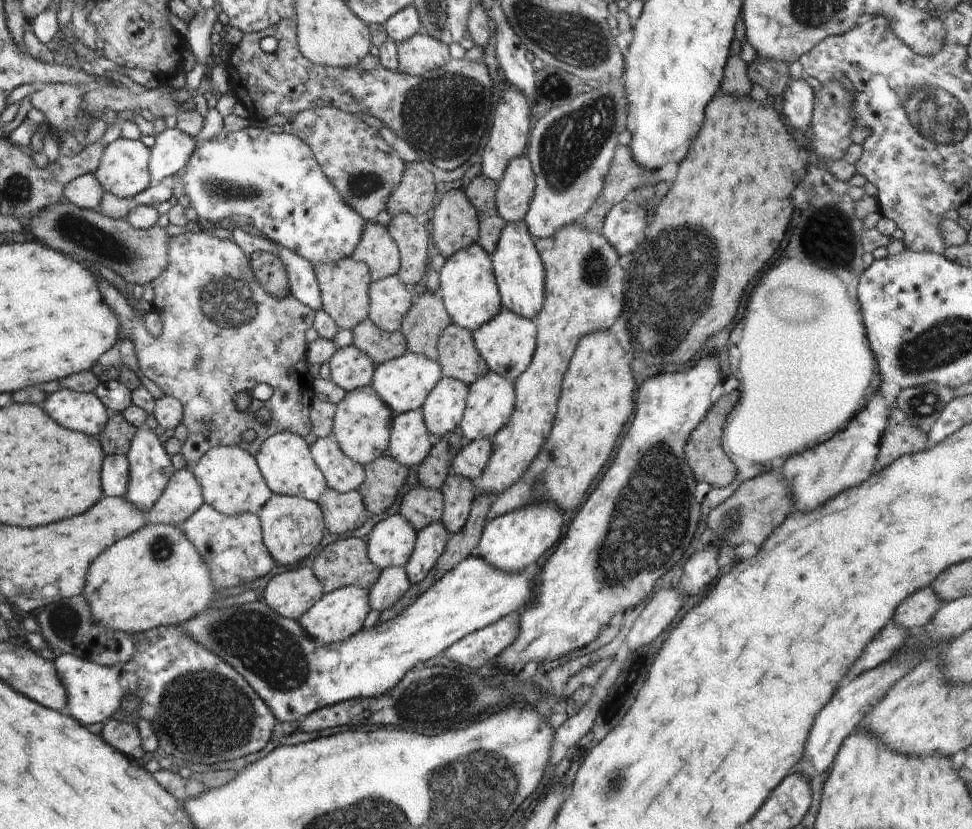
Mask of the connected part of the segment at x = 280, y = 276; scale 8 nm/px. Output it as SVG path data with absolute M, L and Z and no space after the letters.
M254 251L250 254L250 266L256 282L272 298L284 298L290 294L288 272L284 262L269 252Z

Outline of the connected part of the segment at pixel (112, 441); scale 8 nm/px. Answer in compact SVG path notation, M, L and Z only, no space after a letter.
M112 413L98 439L104 440L104 448L108 448L108 455L125 455L129 451L136 431L137 428L126 421L122 413Z

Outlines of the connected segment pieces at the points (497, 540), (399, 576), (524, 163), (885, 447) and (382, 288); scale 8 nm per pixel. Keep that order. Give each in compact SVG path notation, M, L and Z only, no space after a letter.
M546 500L493 518L484 526L474 554L504 572L522 572L534 567L538 558L558 542L564 524L564 514L562 508L556 507L552 500Z
M389 566L381 569L376 584L369 590L370 608L378 612L389 609L410 588L405 567Z
M526 155L508 164L504 178L497 182L496 208L505 222L525 222L529 204L534 198L535 174Z
M888 424L876 457L876 470L882 470L900 456L916 454L928 448L928 434L918 426Z
M390 275L369 284L369 319L374 326L383 331L399 331L403 323L404 315L410 310L412 290L403 282L398 275Z

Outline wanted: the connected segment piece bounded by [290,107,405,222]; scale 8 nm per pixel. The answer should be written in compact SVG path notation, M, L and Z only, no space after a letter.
M315 107L300 112L291 122L292 133L300 138L312 152L316 163L322 168L326 178L334 184L342 200L356 210L367 222L385 210L386 202L392 191L400 184L404 174L405 162L398 157L393 147L388 146L376 128L362 121L357 114L348 113L333 107Z

